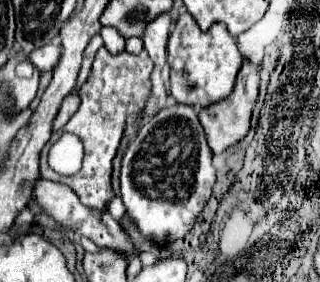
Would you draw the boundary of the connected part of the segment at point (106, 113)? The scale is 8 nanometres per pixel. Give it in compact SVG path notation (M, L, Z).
M105 46L99 48L93 60L89 78L79 90L81 106L63 128L65 132L75 132L85 144L83 168L73 176L59 176L49 168L47 148L45 148L41 154L41 178L67 184L85 206L91 206L95 210L105 210L107 202L113 198L111 162L115 158L119 140L125 130L125 118L129 114L139 114L143 110L151 92L151 80L149 80L151 70L153 70L153 62L149 60L149 56L147 58L135 56L135 54L129 54L127 50L119 54L111 54Z

